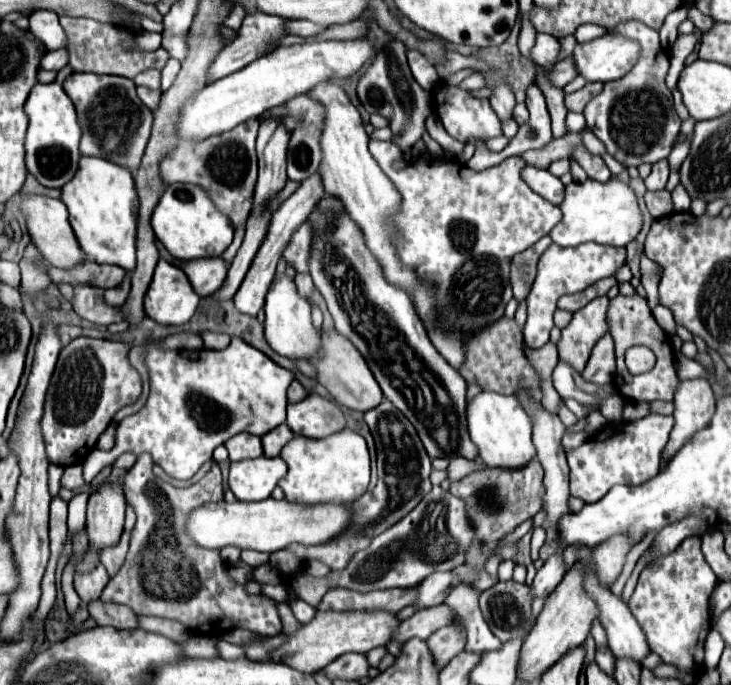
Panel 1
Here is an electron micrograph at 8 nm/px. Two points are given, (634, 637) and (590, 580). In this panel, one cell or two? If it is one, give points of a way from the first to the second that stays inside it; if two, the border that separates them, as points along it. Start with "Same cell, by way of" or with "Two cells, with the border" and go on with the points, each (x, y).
Same cell, by way of (611, 609)

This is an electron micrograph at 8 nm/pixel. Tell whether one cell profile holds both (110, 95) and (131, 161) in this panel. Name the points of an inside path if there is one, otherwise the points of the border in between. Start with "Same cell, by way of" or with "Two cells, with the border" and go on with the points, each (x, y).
Same cell, by way of (120, 128)

